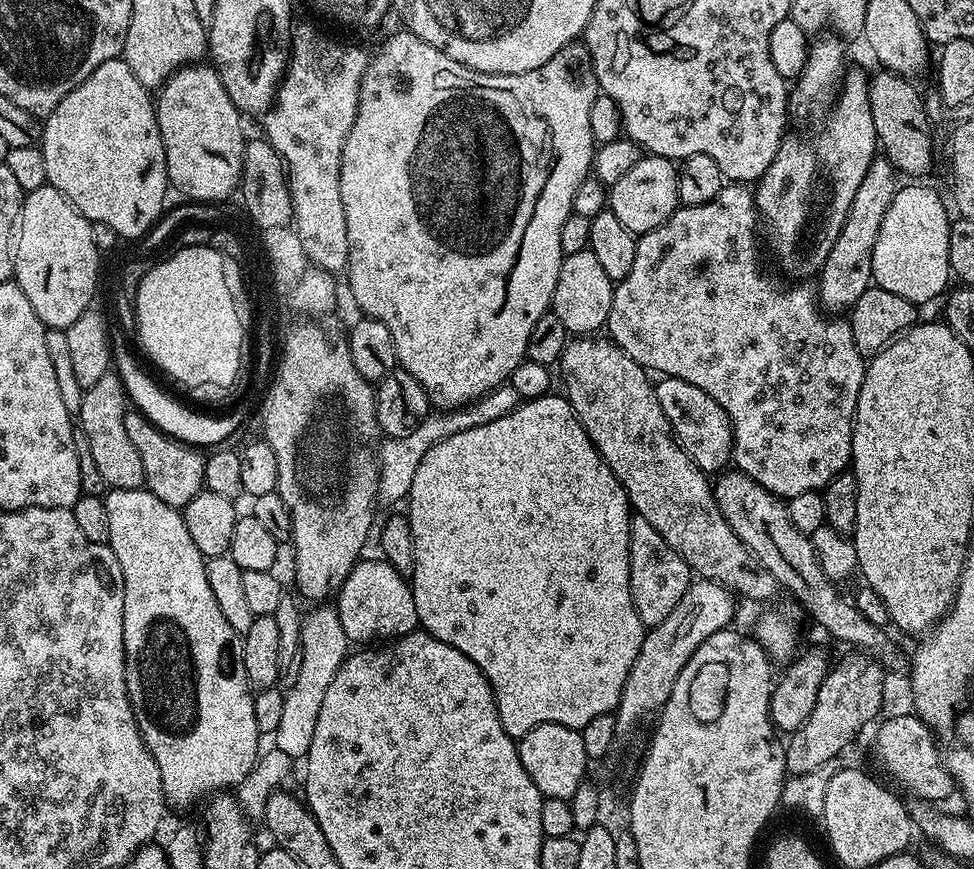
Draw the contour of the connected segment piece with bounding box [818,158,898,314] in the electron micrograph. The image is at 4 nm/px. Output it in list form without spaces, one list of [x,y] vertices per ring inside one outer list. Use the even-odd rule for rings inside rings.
[[[877,158],[872,161],[872,165],[866,170],[866,176],[862,178],[862,186],[858,186],[858,194],[854,194],[854,202],[850,202],[850,214],[846,214],[846,222],[842,222],[842,234],[838,234],[838,239],[834,241],[834,247],[831,248],[830,254],[826,254],[826,262],[820,267],[818,273],[818,299],[821,309],[828,314],[844,314],[852,309],[854,302],[858,302],[858,298],[862,298],[862,294],[866,294],[868,288],[873,287],[872,267],[874,266],[874,242],[878,242],[878,230],[882,228],[882,218],[886,214],[886,210],[890,208],[890,202],[894,198],[898,187],[898,173],[892,166],[892,161],[887,158]]]

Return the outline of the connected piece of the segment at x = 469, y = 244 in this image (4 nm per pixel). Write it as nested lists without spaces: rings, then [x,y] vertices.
[[[399,30],[369,59],[368,69],[360,83],[358,110],[354,126],[342,150],[340,163],[340,189],[342,206],[346,212],[346,238],[348,239],[348,288],[369,320],[386,322],[394,338],[396,362],[406,369],[426,390],[429,405],[436,410],[465,408],[480,396],[493,392],[499,384],[511,377],[514,366],[526,359],[530,334],[538,318],[552,307],[554,286],[558,286],[558,270],[565,255],[558,234],[562,222],[571,216],[574,190],[590,175],[594,141],[590,130],[590,110],[598,95],[592,59],[583,42],[562,46],[550,62],[542,62],[534,70],[522,74],[490,74],[454,62],[442,50],[422,42],[413,32]]]

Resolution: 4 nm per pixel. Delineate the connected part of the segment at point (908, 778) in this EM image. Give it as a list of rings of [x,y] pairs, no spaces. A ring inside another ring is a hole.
[[[915,714],[892,716],[876,732],[876,760],[892,780],[897,780],[917,800],[944,802],[957,791],[956,782],[944,765],[940,745],[932,731]]]

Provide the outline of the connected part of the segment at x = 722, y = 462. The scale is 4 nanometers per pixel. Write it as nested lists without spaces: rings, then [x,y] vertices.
[[[677,376],[657,379],[654,387],[658,394],[658,406],[662,406],[666,422],[670,422],[676,443],[694,462],[694,466],[706,474],[716,474],[727,469],[732,459],[732,423],[726,410],[722,410],[722,406],[718,406],[718,402],[714,402],[706,390],[698,390],[698,386]]]

